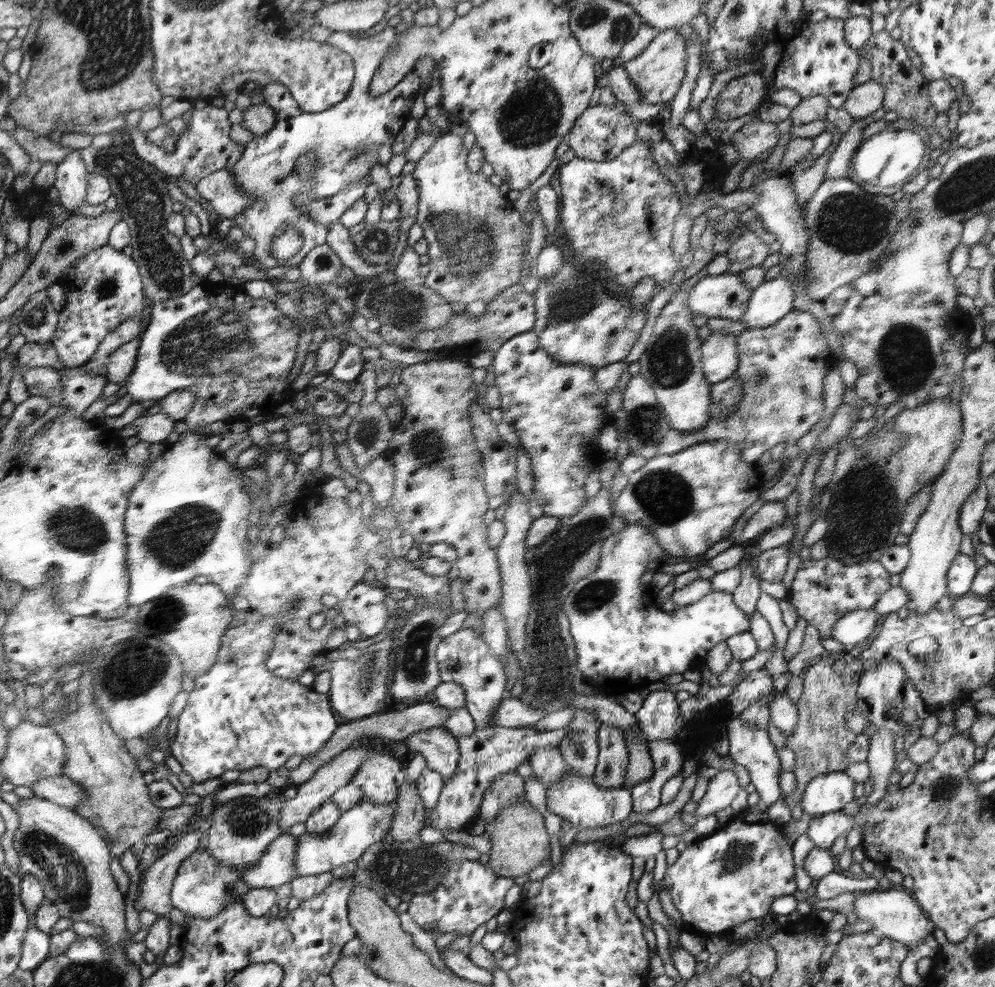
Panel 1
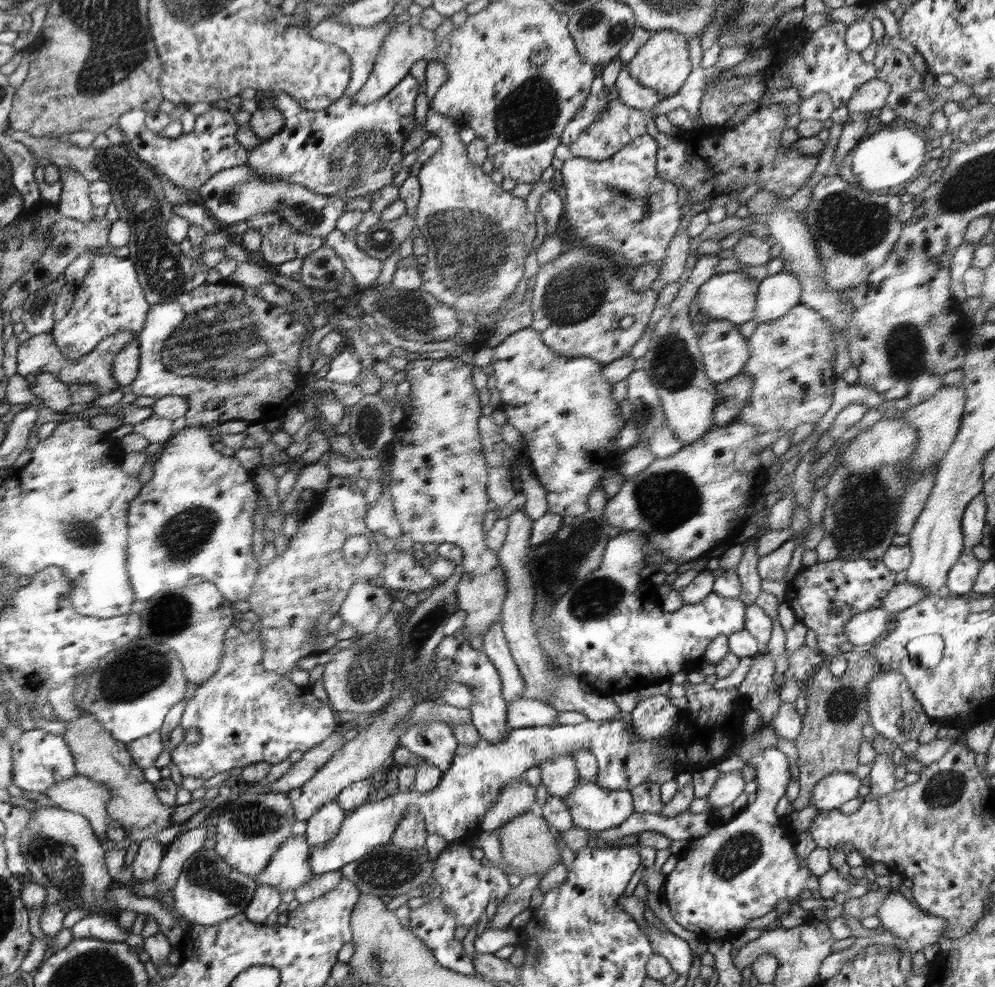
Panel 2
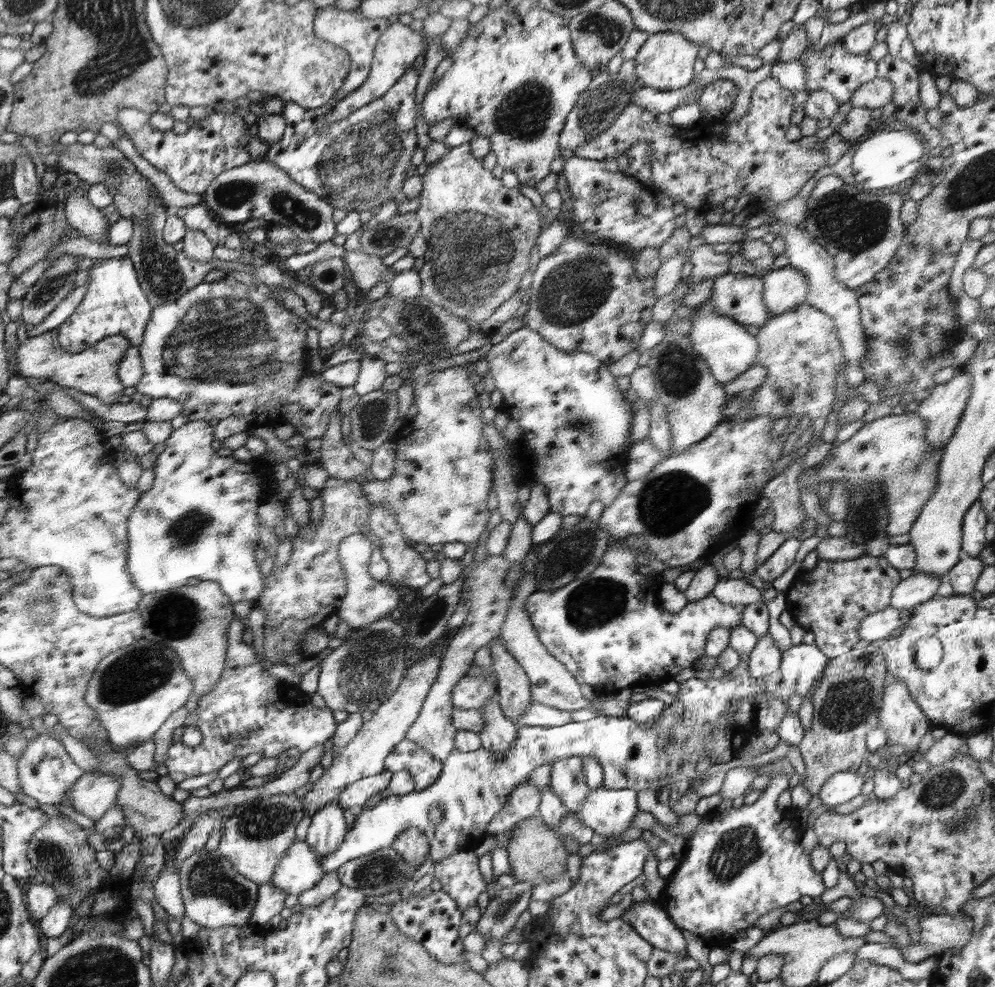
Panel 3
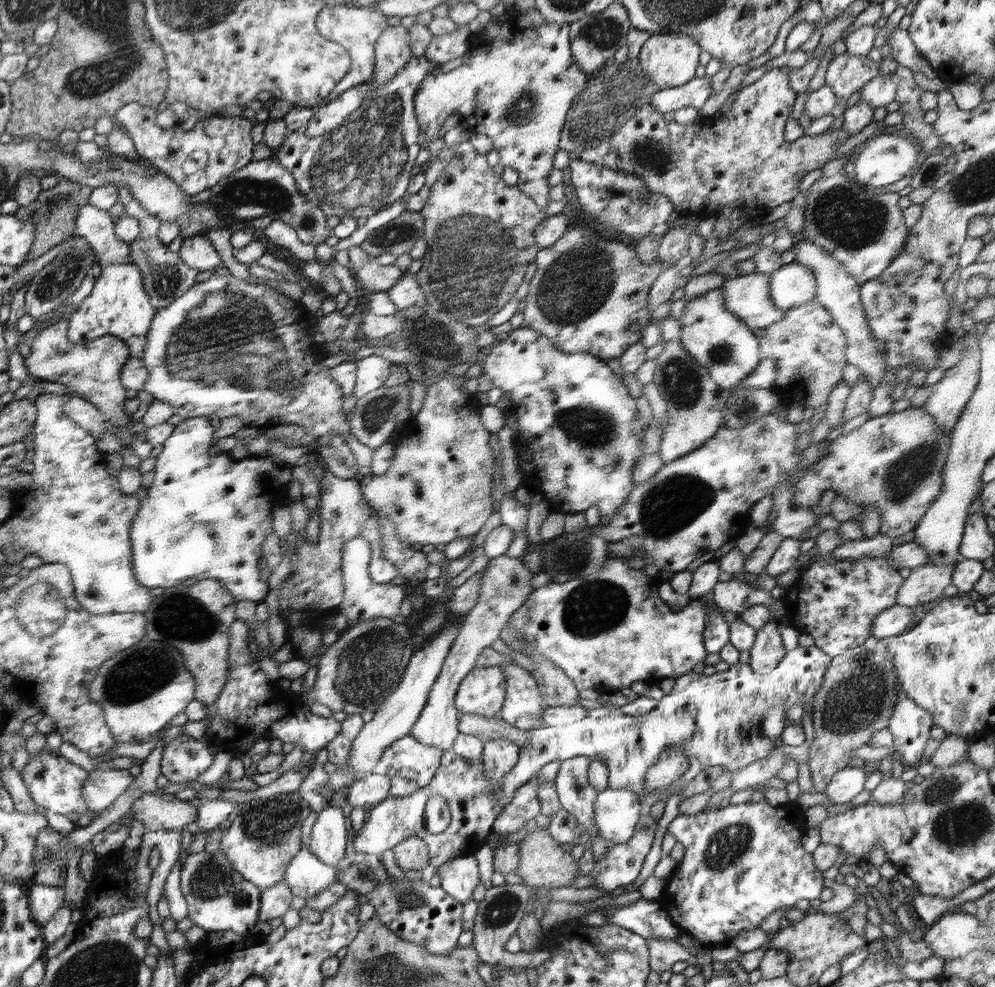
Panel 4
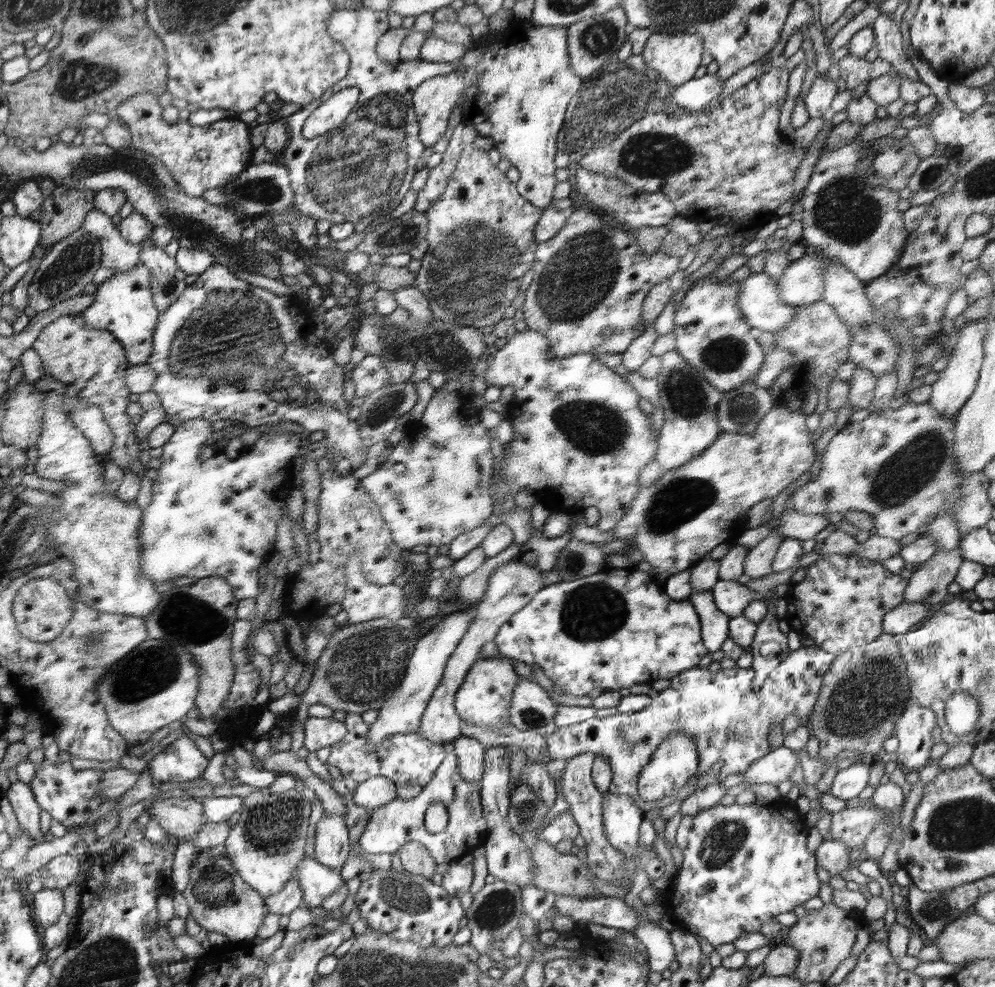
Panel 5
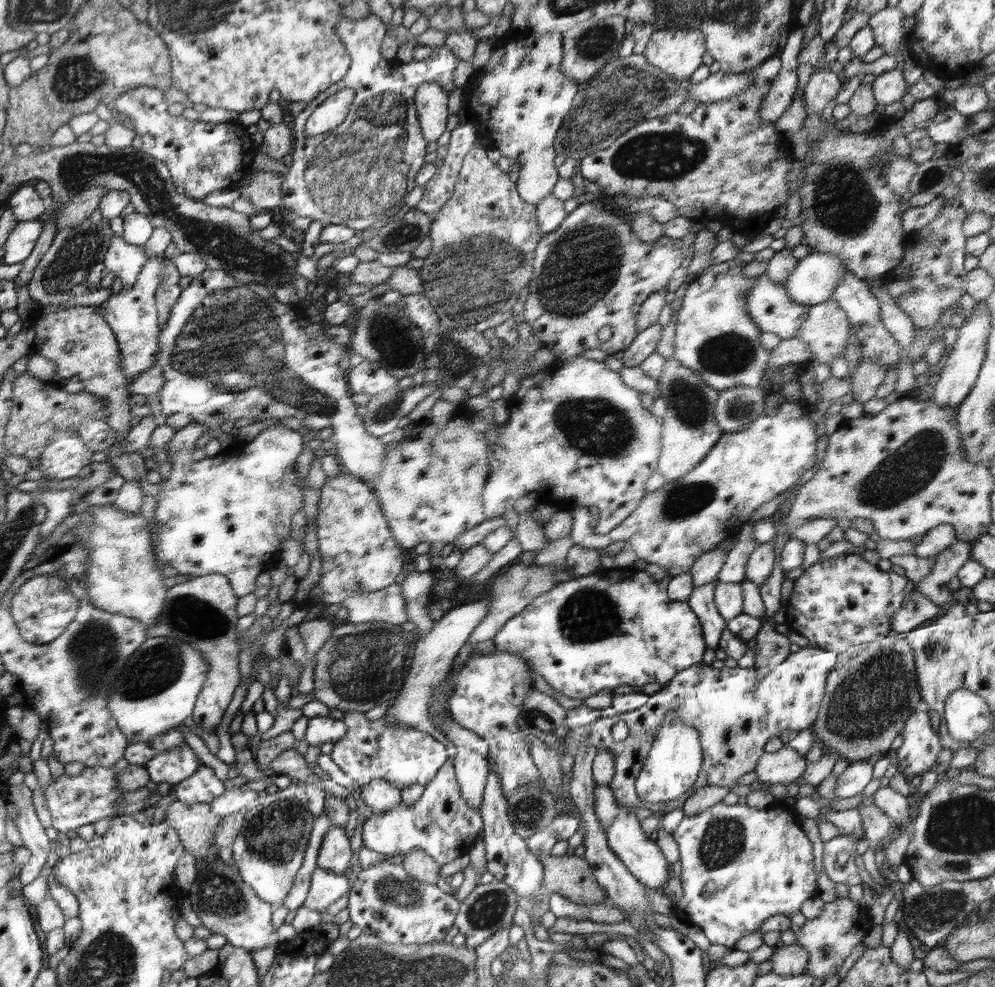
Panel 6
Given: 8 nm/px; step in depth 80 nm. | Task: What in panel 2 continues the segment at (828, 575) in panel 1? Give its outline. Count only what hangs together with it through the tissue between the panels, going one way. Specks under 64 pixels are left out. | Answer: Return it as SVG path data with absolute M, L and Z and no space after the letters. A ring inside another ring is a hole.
M832 559L802 568L788 582L784 604L792 608L798 621L816 633L818 648L828 660L840 655L838 644L847 642L844 627L855 614L882 607L888 592L897 586L896 573L882 559Z

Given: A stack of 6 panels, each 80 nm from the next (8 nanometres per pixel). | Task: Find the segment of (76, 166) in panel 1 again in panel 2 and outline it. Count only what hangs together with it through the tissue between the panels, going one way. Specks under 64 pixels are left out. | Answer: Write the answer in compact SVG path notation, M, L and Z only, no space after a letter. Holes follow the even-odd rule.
M71 166L60 171L60 184L63 184L58 206L58 217L73 218L86 224L94 220L94 205L89 197L90 181Z

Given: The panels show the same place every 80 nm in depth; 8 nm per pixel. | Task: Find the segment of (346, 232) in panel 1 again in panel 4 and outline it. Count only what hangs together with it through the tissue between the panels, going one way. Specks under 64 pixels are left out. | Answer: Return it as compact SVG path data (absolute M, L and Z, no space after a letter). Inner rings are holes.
M368 256L368 263L365 263L360 269L351 269L352 276L360 282L368 292L376 290L378 292L387 292L398 283L407 271L398 268L398 266L382 266L378 258Z

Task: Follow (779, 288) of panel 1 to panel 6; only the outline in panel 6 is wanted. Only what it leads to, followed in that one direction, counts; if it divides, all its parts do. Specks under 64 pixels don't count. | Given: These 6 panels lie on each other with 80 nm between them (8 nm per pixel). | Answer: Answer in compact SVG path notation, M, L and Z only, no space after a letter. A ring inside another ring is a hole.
M811 250L784 284L794 302L814 306L833 298L839 280L847 273L840 258Z

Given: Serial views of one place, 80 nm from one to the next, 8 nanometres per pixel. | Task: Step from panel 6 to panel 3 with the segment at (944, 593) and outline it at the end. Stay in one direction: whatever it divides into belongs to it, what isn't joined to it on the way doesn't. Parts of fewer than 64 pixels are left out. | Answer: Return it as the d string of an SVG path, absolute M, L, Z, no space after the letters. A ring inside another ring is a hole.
M914 572L910 578L901 580L898 587L892 591L890 607L904 610L913 608L928 602L937 596L938 589L943 578L938 575L929 575L921 572Z

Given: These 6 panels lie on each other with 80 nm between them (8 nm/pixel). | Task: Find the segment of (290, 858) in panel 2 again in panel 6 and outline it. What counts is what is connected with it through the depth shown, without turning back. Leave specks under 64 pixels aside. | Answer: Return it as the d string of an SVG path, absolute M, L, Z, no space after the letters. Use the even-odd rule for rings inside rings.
M317 866L312 873L310 888L303 906L319 911L327 909L339 898L351 892L352 879L348 874L334 874Z

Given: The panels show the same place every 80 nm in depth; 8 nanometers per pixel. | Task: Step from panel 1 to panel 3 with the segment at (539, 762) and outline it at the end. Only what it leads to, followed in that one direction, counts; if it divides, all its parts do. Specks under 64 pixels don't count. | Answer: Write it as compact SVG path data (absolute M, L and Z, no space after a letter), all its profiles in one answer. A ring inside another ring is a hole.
M571 756L556 760L547 786L562 799L568 811L577 812L591 791L583 773L583 758Z

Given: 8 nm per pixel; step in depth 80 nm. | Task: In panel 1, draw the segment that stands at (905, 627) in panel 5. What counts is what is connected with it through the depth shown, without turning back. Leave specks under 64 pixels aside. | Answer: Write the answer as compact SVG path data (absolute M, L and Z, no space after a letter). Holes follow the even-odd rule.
M876 609L852 610L837 619L831 636L835 642L842 642L848 648L865 646L877 635L883 617Z

